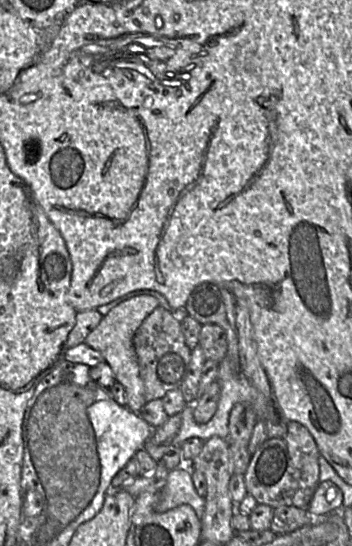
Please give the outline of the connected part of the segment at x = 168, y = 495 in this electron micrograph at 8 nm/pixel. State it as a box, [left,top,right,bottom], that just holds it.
[155,464,205,519]

